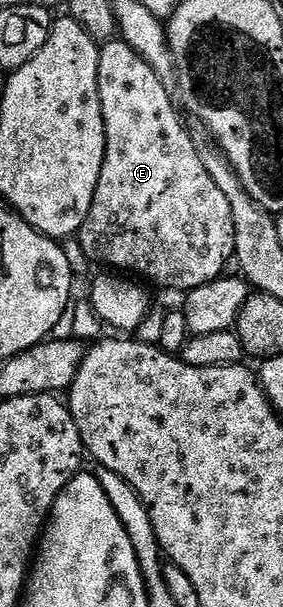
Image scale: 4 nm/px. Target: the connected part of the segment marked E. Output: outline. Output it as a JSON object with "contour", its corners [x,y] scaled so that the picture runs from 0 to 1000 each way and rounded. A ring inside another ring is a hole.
{"contour":[[[396,64],[357,77],[350,150],[378,245],[336,331],[322,331],[322,351],[307,351],[307,364],[293,364],[279,382],[286,409],[318,435],[360,433],[371,443],[530,460],[636,483],[686,479],[703,470],[784,458],[799,451],[795,438],[830,420],[816,338],[802,338],[802,325],[788,325],[788,311],[760,305],[746,285],[717,278],[700,237],[682,237],[664,213],[640,204],[643,191],[601,145],[576,140],[548,114],[438,66]]]}

